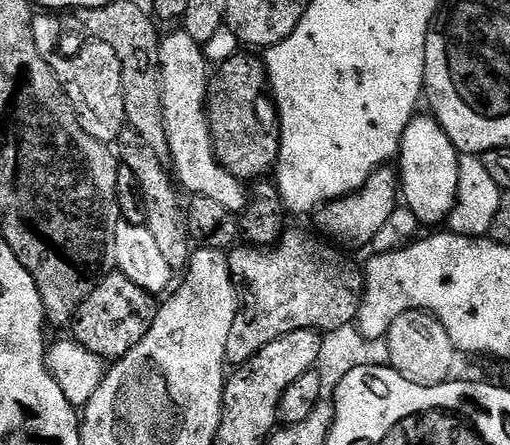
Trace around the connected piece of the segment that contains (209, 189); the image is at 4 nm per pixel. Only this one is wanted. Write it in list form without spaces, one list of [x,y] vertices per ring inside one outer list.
[[[178,29],[170,36],[163,38],[158,44],[158,65],[160,68],[160,82],[162,84],[162,108],[164,109],[164,125],[166,136],[170,146],[169,162],[172,164],[173,174],[177,182],[183,188],[187,187],[191,196],[216,201],[216,205],[224,205],[224,209],[241,213],[246,210],[248,191],[243,180],[237,179],[232,173],[228,173],[218,163],[214,156],[214,142],[210,136],[210,122],[206,120],[206,89],[208,86],[208,60],[203,44],[192,41],[185,29]]]

